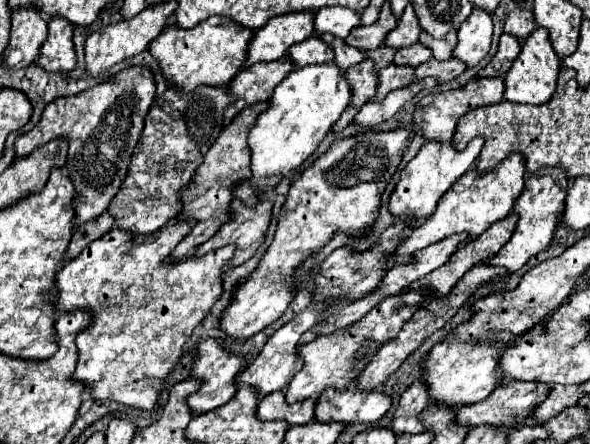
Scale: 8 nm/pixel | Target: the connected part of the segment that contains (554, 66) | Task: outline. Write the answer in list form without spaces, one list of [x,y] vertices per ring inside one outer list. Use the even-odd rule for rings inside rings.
[[[537,28],[523,42],[521,54],[517,56],[517,60],[513,62],[511,70],[505,76],[503,98],[509,102],[515,102],[515,104],[535,104],[535,106],[545,104],[555,94],[555,82],[557,82],[559,70],[561,70],[561,58],[555,54],[555,50],[549,42],[549,34],[543,28]]]

